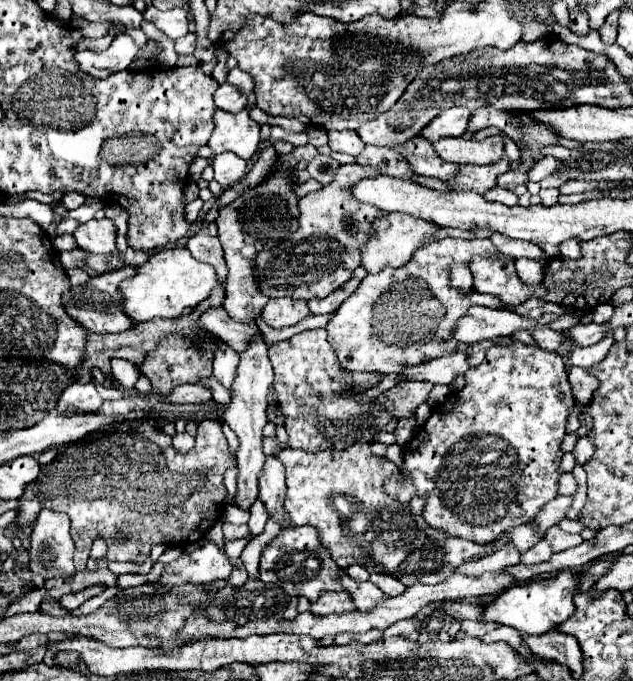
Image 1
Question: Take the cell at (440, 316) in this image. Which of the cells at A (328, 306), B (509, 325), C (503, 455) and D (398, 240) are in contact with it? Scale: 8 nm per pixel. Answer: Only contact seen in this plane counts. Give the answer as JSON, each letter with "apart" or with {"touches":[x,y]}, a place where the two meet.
{"A":{"touches":[347,297]},"B":{"touches":[456,324]},"C":"apart","D":{"touches":[405,263]}}

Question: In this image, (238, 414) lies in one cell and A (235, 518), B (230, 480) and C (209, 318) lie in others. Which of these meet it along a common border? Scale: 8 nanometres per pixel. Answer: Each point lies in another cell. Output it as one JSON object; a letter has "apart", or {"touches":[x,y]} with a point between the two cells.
{"A":{"touches":[239,507]},"B":{"touches":[237,483]},"C":{"touches":[248,346]}}

